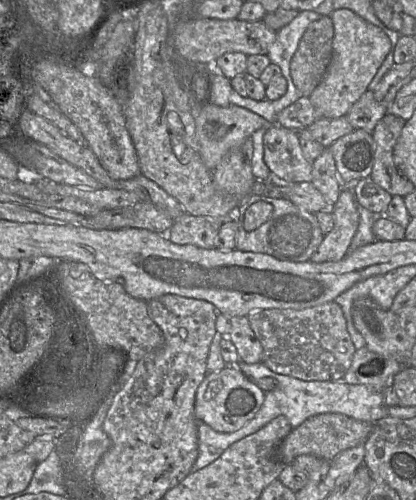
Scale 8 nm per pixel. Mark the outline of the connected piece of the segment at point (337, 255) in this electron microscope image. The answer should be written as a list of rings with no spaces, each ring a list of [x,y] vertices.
[[[343,187],[338,200],[329,209],[333,214],[334,226],[311,255],[309,260],[315,263],[336,262],[344,258],[359,226],[357,201],[351,187]]]

